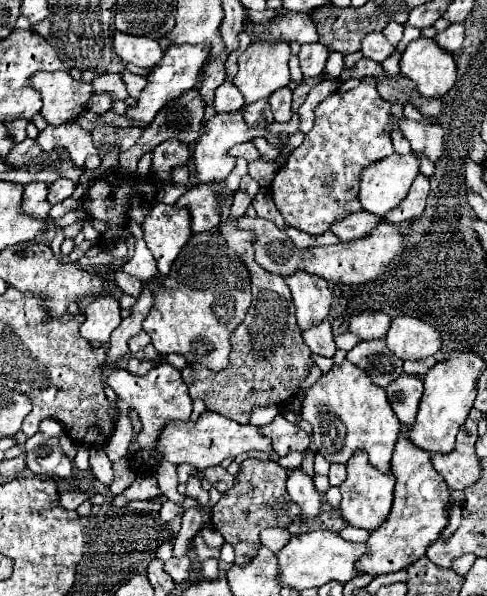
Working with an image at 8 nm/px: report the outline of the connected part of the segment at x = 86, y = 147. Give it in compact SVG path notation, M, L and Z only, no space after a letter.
M65 123L65 125L47 125L39 137L35 139L37 145L45 153L49 153L53 147L65 147L71 151L72 162L77 169L85 171L85 159L91 153L97 153L91 135L81 129L77 123Z

